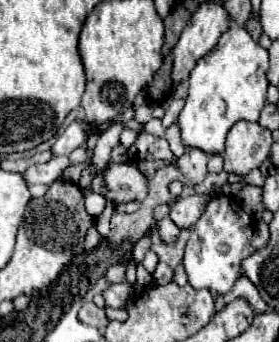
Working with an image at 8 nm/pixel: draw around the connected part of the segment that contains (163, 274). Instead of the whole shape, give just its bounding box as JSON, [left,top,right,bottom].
[152,261,174,285]

